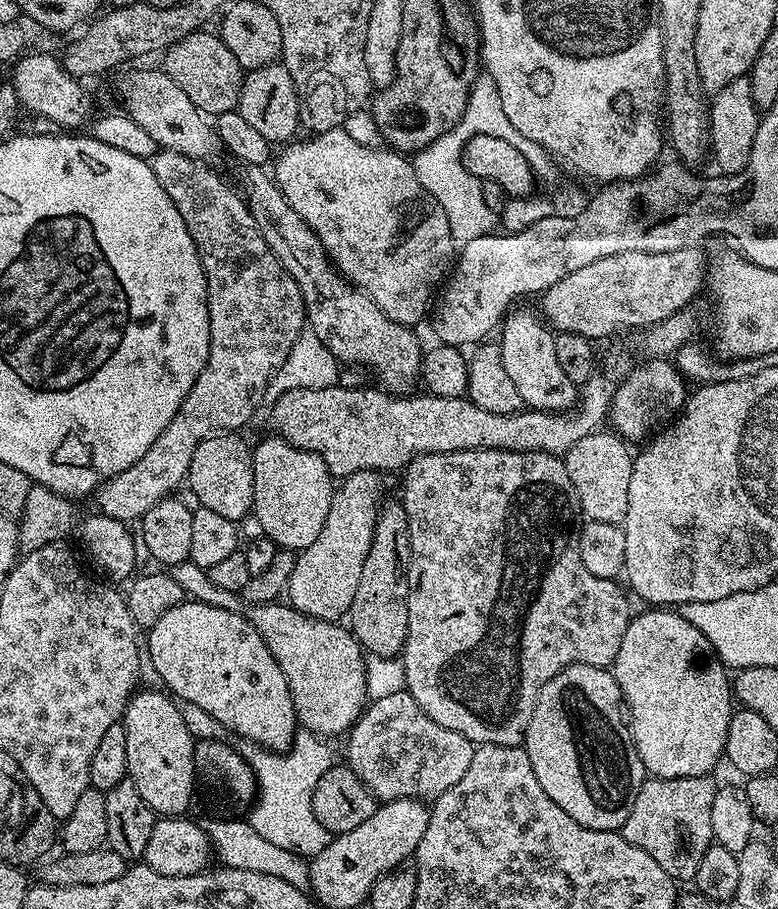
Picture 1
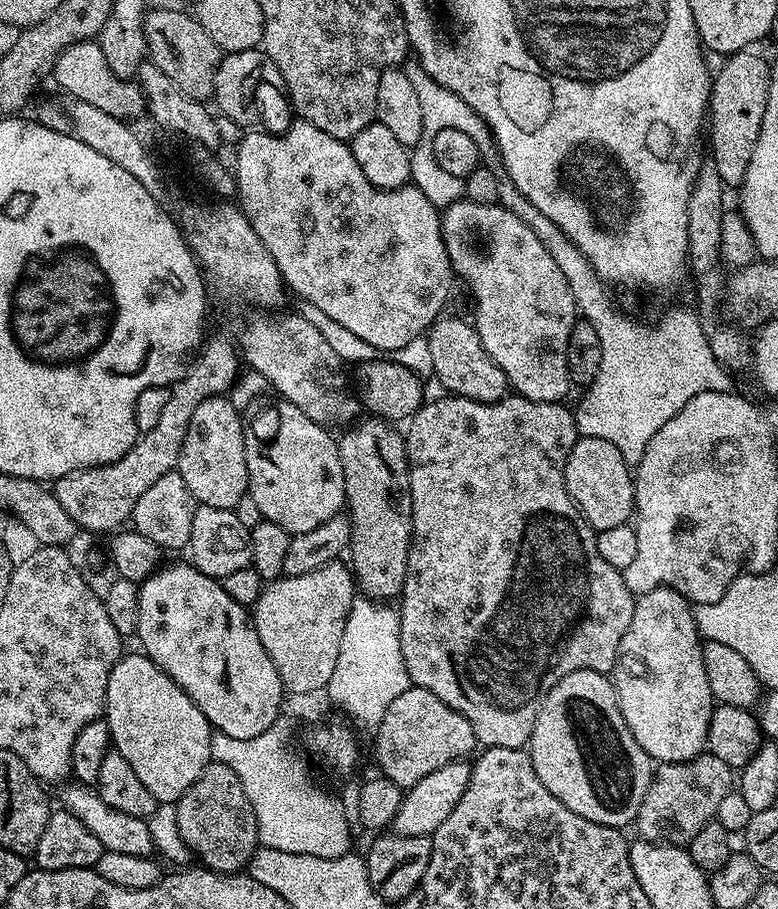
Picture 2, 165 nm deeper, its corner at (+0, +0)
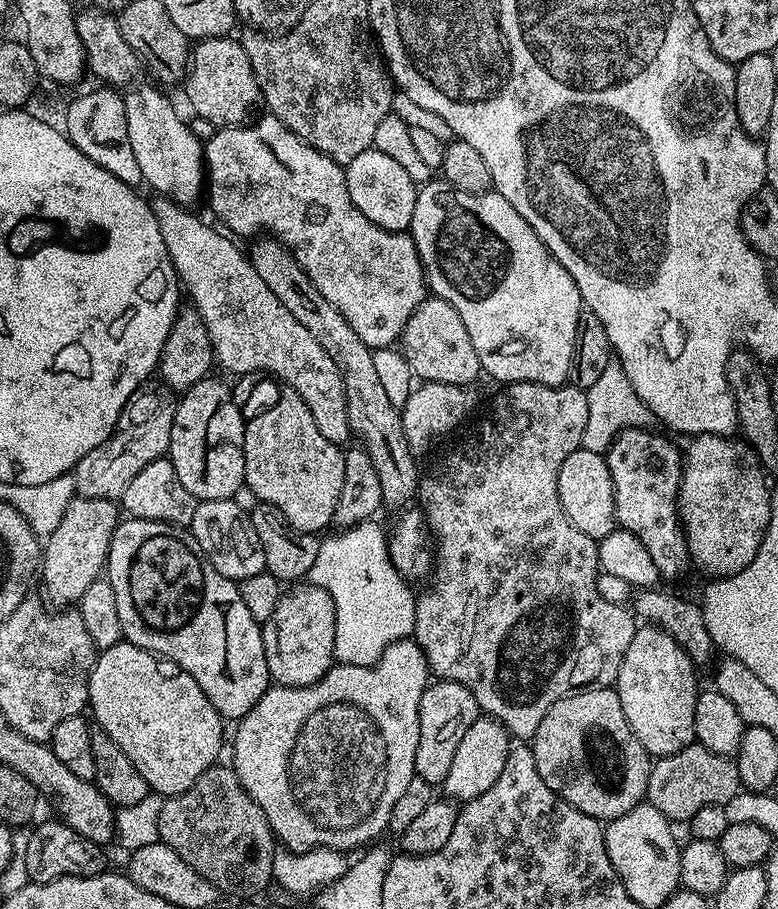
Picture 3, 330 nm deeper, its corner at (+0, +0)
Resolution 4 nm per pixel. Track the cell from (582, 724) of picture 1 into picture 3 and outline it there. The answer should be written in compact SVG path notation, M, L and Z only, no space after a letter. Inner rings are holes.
M585 686L554 702L554 706L546 710L542 726L538 726L532 735L530 747L534 762L538 762L538 774L542 774L542 782L546 782L546 786L550 786L550 790L554 790L554 794L558 794L567 804L582 810L582 814L590 814L595 820L607 822L618 818L648 795L648 779L653 761L642 742L638 742L630 730L630 722L626 722L626 714L622 714L622 702L615 687Z

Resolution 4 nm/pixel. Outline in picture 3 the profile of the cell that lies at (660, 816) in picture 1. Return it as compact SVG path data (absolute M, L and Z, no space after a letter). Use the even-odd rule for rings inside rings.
M693 742L669 756L661 756L655 761L648 779L647 803L653 804L666 819L686 822L702 810L702 806L725 804L742 791L740 775L735 759L719 756Z

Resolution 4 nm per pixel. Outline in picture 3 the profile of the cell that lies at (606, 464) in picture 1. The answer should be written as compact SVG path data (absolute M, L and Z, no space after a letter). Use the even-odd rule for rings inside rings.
M582 447L574 450L574 454L562 462L562 470L558 470L558 498L566 518L591 540L599 542L618 526L614 510L614 482L603 455Z

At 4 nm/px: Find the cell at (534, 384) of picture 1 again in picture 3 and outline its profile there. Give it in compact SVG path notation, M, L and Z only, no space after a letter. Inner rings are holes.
M433 178L427 184L419 185L418 189L410 235L413 242L416 243L416 249L424 267L427 287L433 297L450 302L450 306L454 306L454 310L458 310L458 318L462 318L462 326L466 326L466 334L470 334L470 342L474 342L474 351L478 354L481 369L487 375L489 372L496 380L504 380L500 382L505 385L534 382L555 388L561 387L568 380L570 374L578 318L582 311L580 291L574 278L570 278L570 274L566 274L566 270L552 257L550 250L542 242L542 238L538 238L538 234L534 234L530 222L526 222L526 218L522 218L522 214L518 214L518 210L514 210L514 206L510 206L510 202L506 202L506 198L502 198L502 194L498 194L495 190L482 194L466 194L454 186L450 186L448 181L443 178Z

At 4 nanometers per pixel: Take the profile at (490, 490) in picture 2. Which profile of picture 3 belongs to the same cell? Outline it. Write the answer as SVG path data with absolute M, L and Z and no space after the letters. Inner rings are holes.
M518 382L501 389L493 398L488 413L473 426L472 433L425 480L423 477L419 481L419 507L434 541L434 567L430 573L430 583L427 585L429 588L424 593L421 591L416 597L414 639L422 650L429 673L433 677L466 686L466 690L474 694L474 702L478 702L483 715L497 720L508 731L509 737L528 742L538 730L538 726L542 726L546 710L550 710L554 702L558 702L569 692L585 686L615 685L622 658L626 658L626 649L630 647L630 638L634 638L636 633L638 620L625 605L606 602L606 598L602 598L598 587L601 570L596 549L597 541L591 540L589 536L582 534L582 530L571 524L558 498L558 470L562 470L562 462L566 462L566 458L570 458L570 454L574 454L574 450L581 447L580 439L587 424L585 389L575 386L555 388L534 382Z

